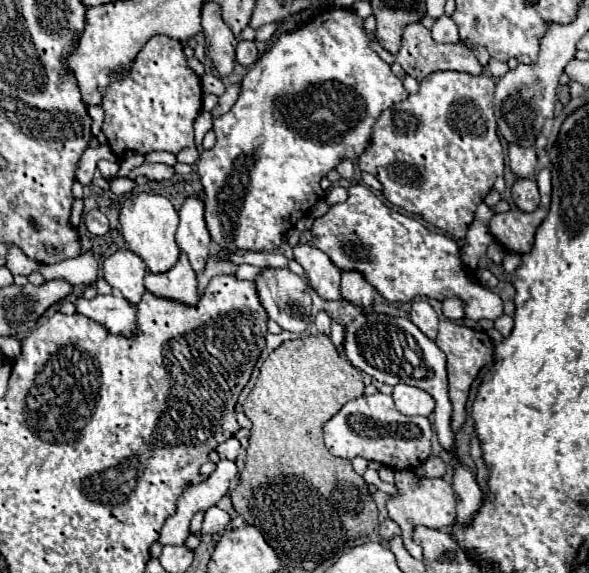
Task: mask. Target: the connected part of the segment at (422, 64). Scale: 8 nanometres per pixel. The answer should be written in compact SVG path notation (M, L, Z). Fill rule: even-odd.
M411 23L405 27L403 37L401 37L401 49L395 55L395 61L405 69L407 75L411 75L413 79L421 81L423 77L427 77L433 71L465 71L469 75L481 75L483 67L477 61L477 57L471 53L469 47L465 47L463 43L437 43L431 39L429 29L425 29L421 23Z

